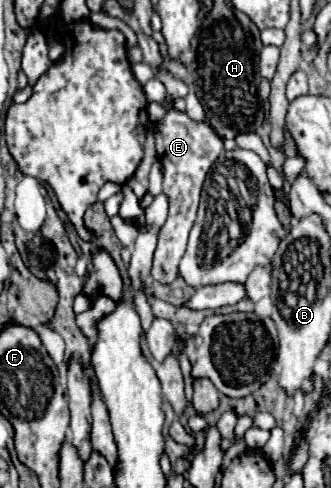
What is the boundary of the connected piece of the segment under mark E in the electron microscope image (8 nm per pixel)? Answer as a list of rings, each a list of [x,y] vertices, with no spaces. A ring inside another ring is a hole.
[[[168,111],[166,117],[160,123],[156,123],[154,135],[158,159],[164,171],[164,193],[170,199],[170,213],[166,223],[158,231],[158,245],[154,251],[150,275],[154,281],[168,285],[178,277],[178,263],[186,253],[186,241],[196,219],[196,209],[206,173],[218,159],[218,155],[224,151],[224,145],[218,133],[208,123],[196,123],[186,113],[178,111]]]

